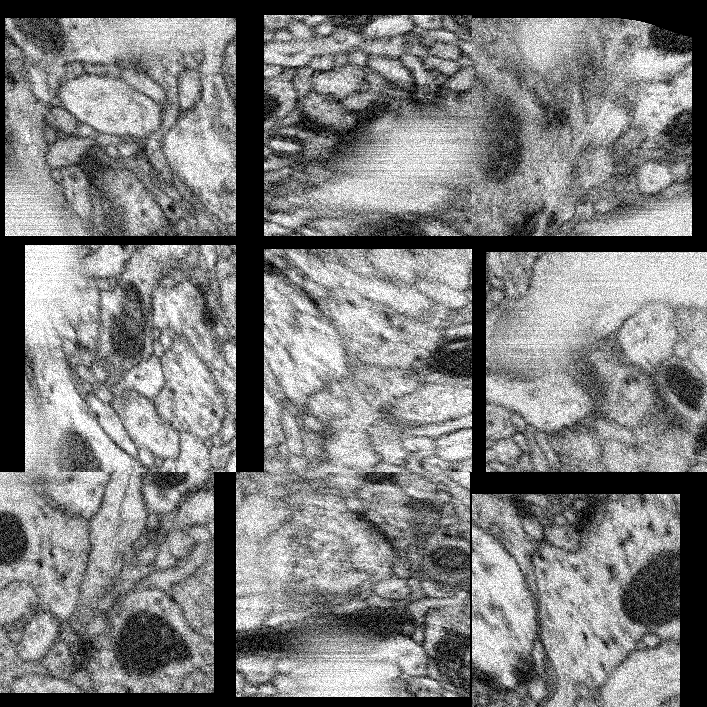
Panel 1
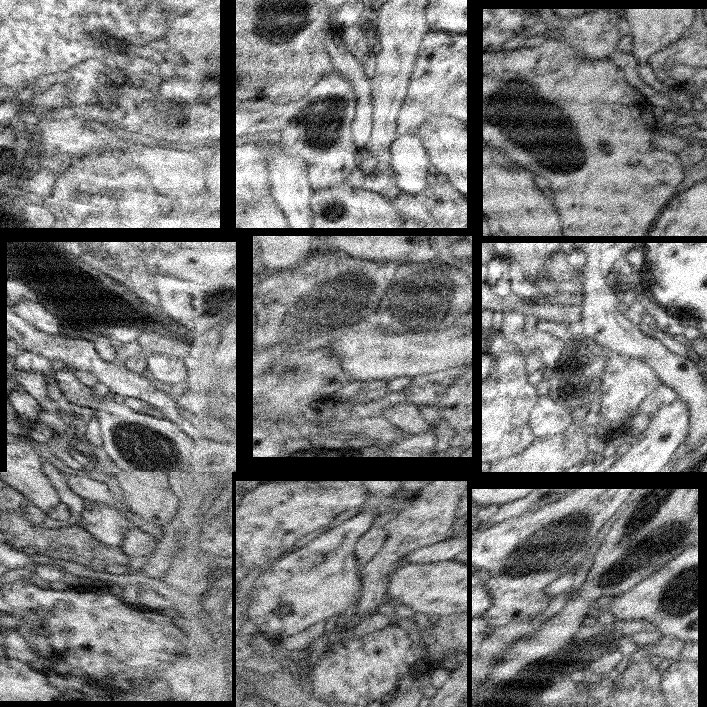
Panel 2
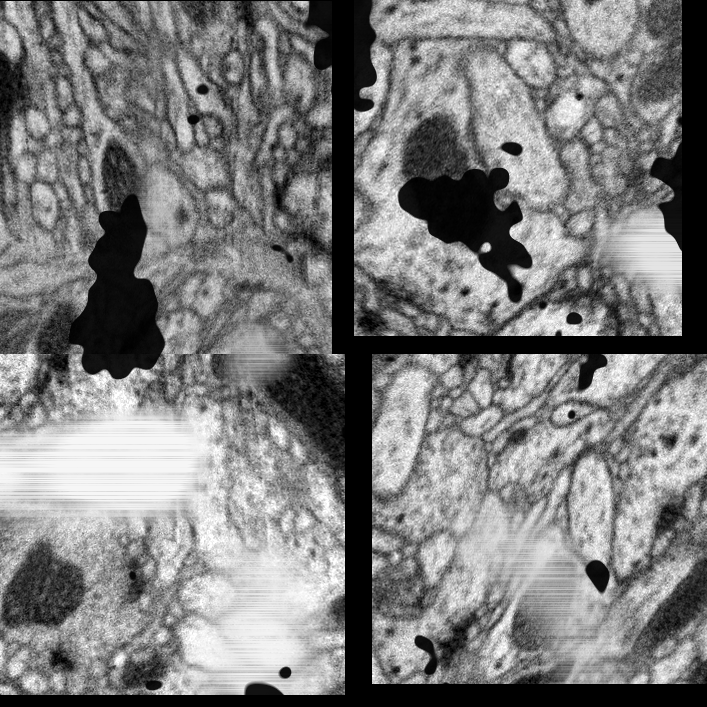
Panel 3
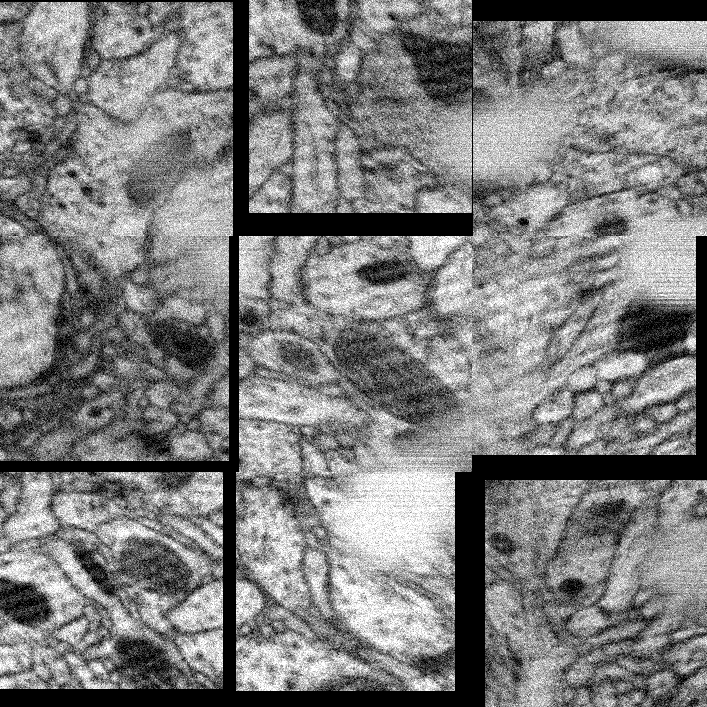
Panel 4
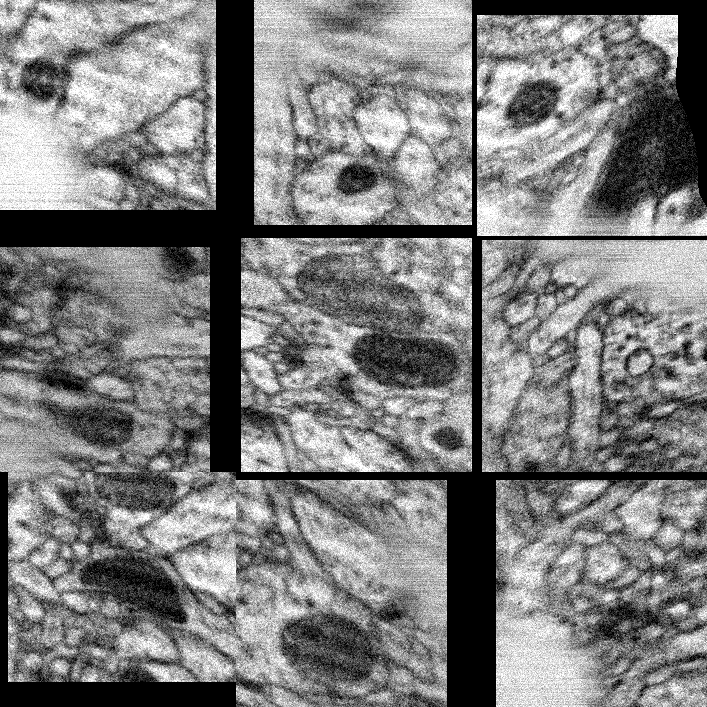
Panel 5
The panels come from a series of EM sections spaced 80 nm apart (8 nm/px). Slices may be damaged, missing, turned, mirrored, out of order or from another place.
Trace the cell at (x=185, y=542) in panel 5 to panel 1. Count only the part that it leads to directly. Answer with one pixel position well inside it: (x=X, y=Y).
(x=109, y=106)

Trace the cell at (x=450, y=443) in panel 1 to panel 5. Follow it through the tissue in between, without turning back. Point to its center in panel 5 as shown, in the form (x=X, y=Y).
(x=589, y=401)

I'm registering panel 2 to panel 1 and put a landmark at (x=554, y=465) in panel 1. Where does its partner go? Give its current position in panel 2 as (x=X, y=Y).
(x=328, y=408)

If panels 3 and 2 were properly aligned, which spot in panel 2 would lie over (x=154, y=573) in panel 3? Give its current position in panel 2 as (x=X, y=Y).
(x=240, y=112)

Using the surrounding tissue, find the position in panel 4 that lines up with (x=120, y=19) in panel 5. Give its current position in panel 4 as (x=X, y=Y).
(x=223, y=112)

